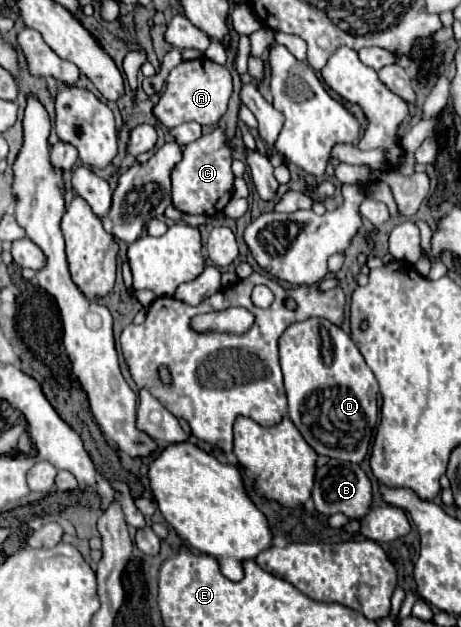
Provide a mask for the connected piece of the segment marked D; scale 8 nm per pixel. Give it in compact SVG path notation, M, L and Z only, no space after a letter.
M326 319L294 323L280 337L280 365L288 395L288 417L306 443L318 455L362 463L378 419L378 383L356 343Z

